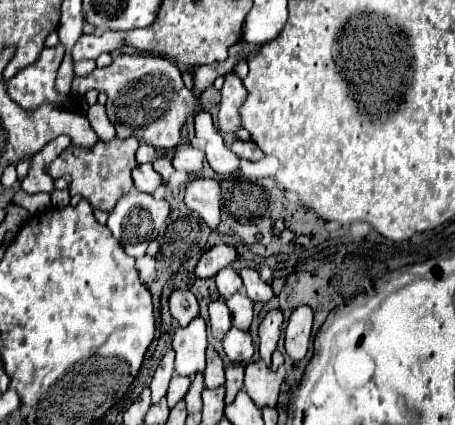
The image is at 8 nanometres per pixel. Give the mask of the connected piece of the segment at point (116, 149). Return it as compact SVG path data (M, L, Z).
M113 137L111 141L97 141L95 147L83 149L83 147L75 147L69 145L49 167L47 173L53 179L59 177L69 177L69 193L71 195L81 195L83 199L87 199L93 209L101 209L101 211L111 211L113 205L119 201L121 195L125 195L129 189L133 189L133 179L131 179L131 169L133 165L137 165L135 161L135 151L137 151L139 141L135 137L129 137L125 141Z

